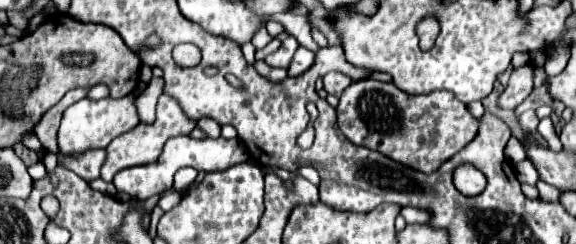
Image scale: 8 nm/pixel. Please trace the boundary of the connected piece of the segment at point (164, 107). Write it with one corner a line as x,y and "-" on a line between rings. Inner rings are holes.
160,96
158,98
158,106
156,106
156,120
152,124
144,124
140,122
136,128
132,128
130,132
124,132
122,136
114,138
108,148
106,148
106,160
102,164
102,170
100,170
100,178
106,180
106,182
112,182
114,174
124,170
124,168
130,168
130,166
142,166
142,164
150,164
150,162
156,162
158,156
162,154
162,148
166,144
168,138
172,138
178,135
189,135
196,127
196,122
186,118
182,114
182,110
178,110
178,102
174,102
174,98
166,98
166,96

